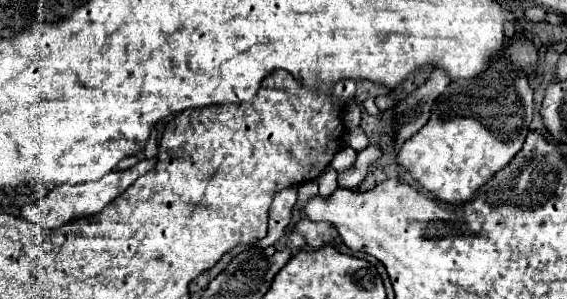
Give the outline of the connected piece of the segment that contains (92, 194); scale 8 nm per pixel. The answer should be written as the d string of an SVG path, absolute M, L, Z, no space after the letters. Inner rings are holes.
M111 171L105 177L101 177L99 181L89 181L89 183L79 183L79 185L67 185L67 183L57 185L43 199L23 205L21 207L21 217L39 225L39 227L55 229L55 227L61 227L63 223L69 223L69 221L77 219L77 215L79 217L81 215L95 215L97 211L101 211L105 205L109 205L115 199L115 183L119 183L119 179L121 179L121 171Z

